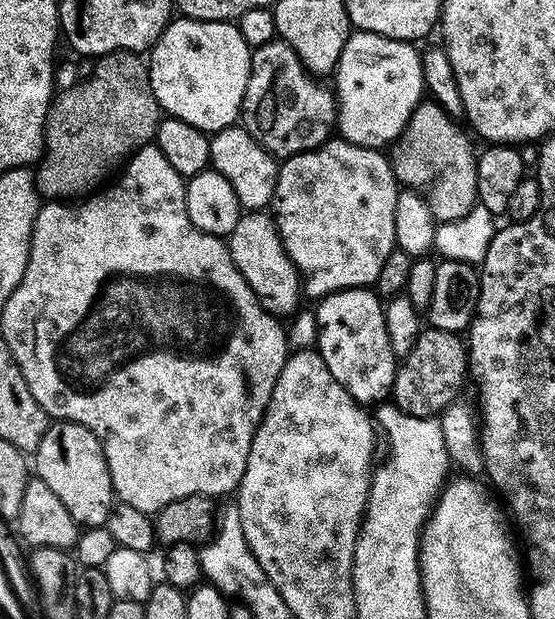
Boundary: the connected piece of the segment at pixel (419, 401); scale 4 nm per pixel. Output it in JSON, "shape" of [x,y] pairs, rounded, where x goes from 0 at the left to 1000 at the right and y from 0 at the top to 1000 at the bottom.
{"shape":[[[760,530],[746,559],[721,578],[708,609],[706,653],[733,670],[793,675],[795,669],[832,640],[831,627],[845,603],[845,569],[836,549],[813,535]]]}

